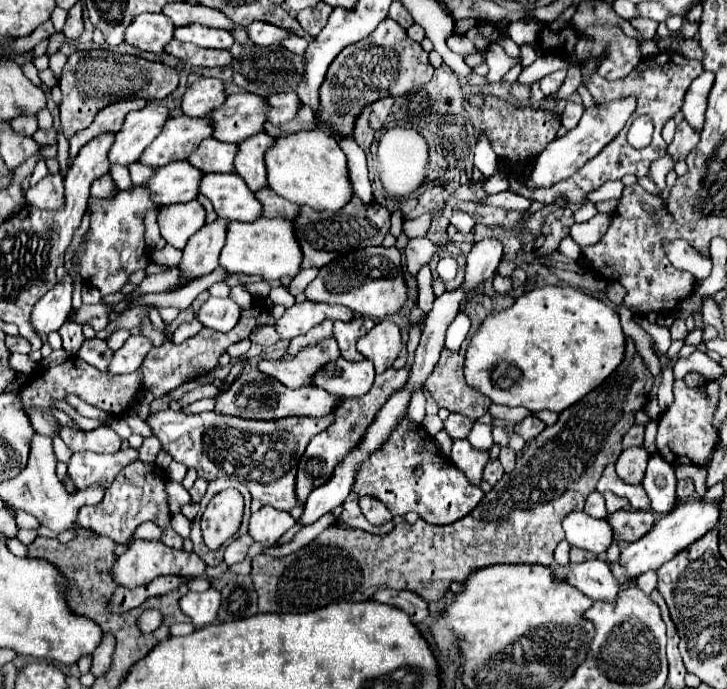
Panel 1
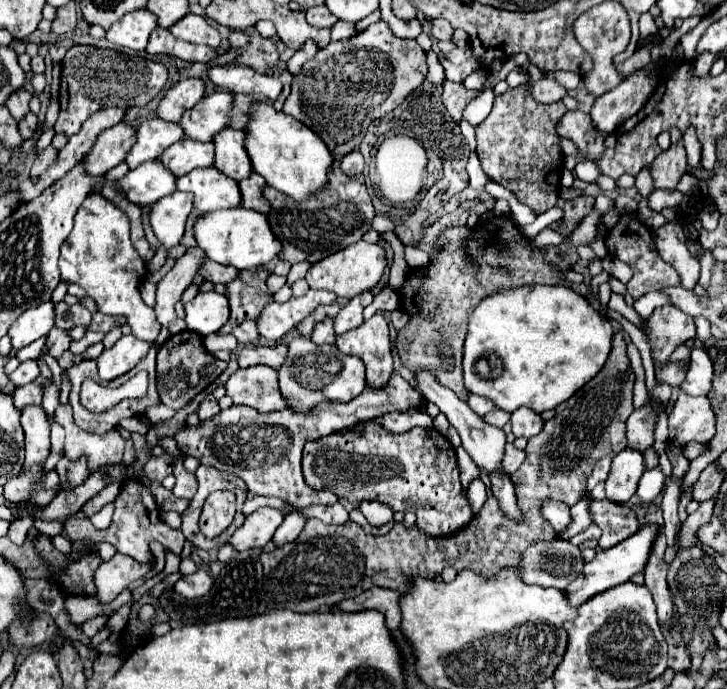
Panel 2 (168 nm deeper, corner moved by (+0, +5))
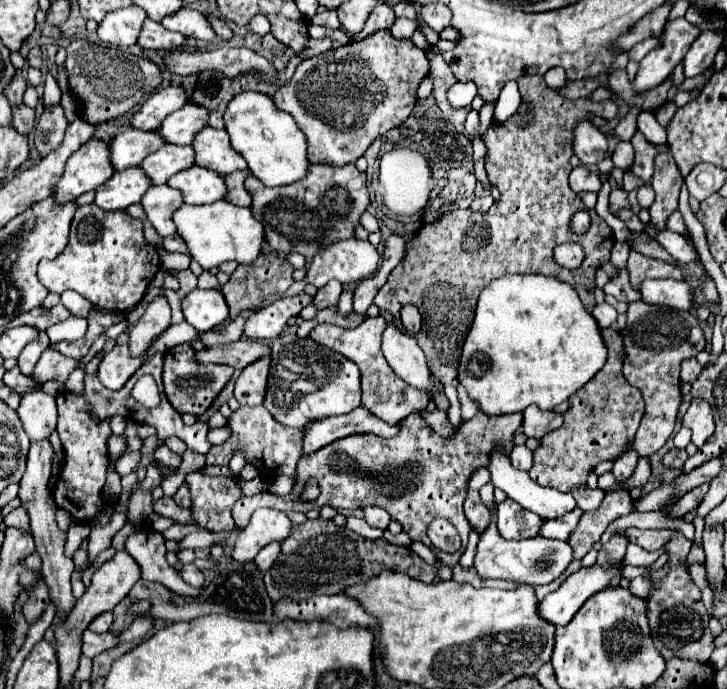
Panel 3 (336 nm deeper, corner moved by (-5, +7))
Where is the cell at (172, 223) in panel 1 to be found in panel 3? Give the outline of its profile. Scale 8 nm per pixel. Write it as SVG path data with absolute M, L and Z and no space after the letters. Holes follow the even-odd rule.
M152 186L142 200L142 206L146 210L146 216L150 224L156 228L156 232L166 238L176 234L176 224L172 222L172 214L184 204L184 198L178 190L164 186Z

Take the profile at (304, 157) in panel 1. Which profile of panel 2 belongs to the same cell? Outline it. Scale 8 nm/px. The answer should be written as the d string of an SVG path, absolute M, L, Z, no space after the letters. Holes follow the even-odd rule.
M255 102L255 106L251 106L251 114L251 126L247 126L243 132L245 150L251 158L253 172L261 174L271 188L295 200L305 200L313 192L321 190L327 184L325 172L333 164L333 156L329 148L319 140L319 136L299 120L277 112L267 102Z

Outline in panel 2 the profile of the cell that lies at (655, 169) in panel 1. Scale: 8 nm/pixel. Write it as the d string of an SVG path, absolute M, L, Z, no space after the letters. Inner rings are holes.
M645 168L645 170L639 172L639 176L635 180L635 188L641 194L641 198L647 198L651 194L653 186L651 186L651 172L649 172L649 168Z

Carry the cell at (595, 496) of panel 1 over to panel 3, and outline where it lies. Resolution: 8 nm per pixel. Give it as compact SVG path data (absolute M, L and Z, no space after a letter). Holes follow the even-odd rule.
M574 508L572 512L568 512L568 514L564 514L562 518L558 518L558 520L548 520L548 522L544 522L542 524L542 530L540 530L540 534L542 536L548 536L548 538L558 538L558 540L568 540L568 536L576 530L576 526L578 526L578 522L580 522L580 516L582 516L584 512L580 510L580 508Z

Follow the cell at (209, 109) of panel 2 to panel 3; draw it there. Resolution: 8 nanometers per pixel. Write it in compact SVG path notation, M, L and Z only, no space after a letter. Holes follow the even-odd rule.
M188 102L184 108L168 114L158 128L160 136L172 144L192 144L194 136L208 126L208 108L196 102Z

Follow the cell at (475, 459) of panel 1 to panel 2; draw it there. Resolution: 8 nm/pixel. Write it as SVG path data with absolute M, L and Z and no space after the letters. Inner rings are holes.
M473 480L469 484L469 490L467 490L467 498L471 502L471 510L473 510L473 516L479 514L479 508L483 508L483 502L487 500L487 494L485 494L485 484L481 480Z

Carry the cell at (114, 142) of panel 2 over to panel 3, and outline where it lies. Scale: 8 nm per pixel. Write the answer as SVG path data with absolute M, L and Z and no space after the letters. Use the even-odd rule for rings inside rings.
M92 138L68 158L64 176L56 184L52 196L60 204L76 200L80 194L104 184L112 174L114 168L110 162L110 142Z

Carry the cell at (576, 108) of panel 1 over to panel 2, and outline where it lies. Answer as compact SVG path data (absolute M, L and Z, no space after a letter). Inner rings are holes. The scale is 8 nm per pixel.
M575 110L567 112L561 122L557 124L557 134L561 138L569 138L577 146L577 156L565 158L565 168L573 170L575 164L581 158L587 158L591 162L597 162L603 156L605 150L605 134L599 134L599 130L593 126L593 120L589 114Z

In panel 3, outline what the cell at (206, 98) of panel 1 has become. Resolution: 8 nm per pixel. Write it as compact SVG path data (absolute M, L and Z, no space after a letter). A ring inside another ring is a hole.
M168 86L152 94L140 108L140 112L132 118L132 126L140 130L156 130L162 120L176 112L178 108L188 104L188 94L182 86Z

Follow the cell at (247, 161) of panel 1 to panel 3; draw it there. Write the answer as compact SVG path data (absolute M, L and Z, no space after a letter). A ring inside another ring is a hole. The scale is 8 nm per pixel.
M208 126L204 128L204 132L196 134L192 146L196 148L196 164L214 170L220 176L228 176L232 172L248 168L246 160L230 146L230 136L226 130Z

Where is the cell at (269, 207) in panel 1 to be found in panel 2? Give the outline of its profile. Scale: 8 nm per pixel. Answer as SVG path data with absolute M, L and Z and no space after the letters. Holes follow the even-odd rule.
M253 172L249 178L241 180L241 182L239 182L241 206L267 214L267 210L269 210L271 206L267 204L267 200L265 200L263 194L261 194L261 188L263 188L263 186L265 186L265 180L263 180L259 174L255 174L255 172Z

